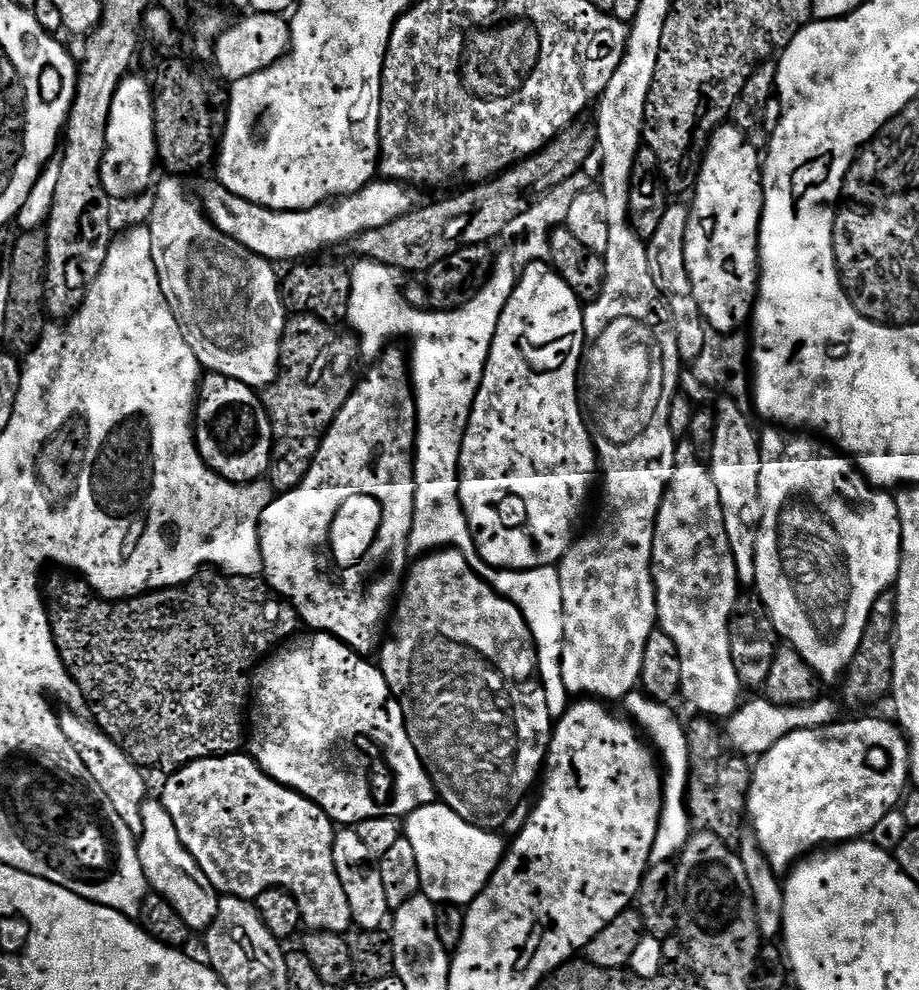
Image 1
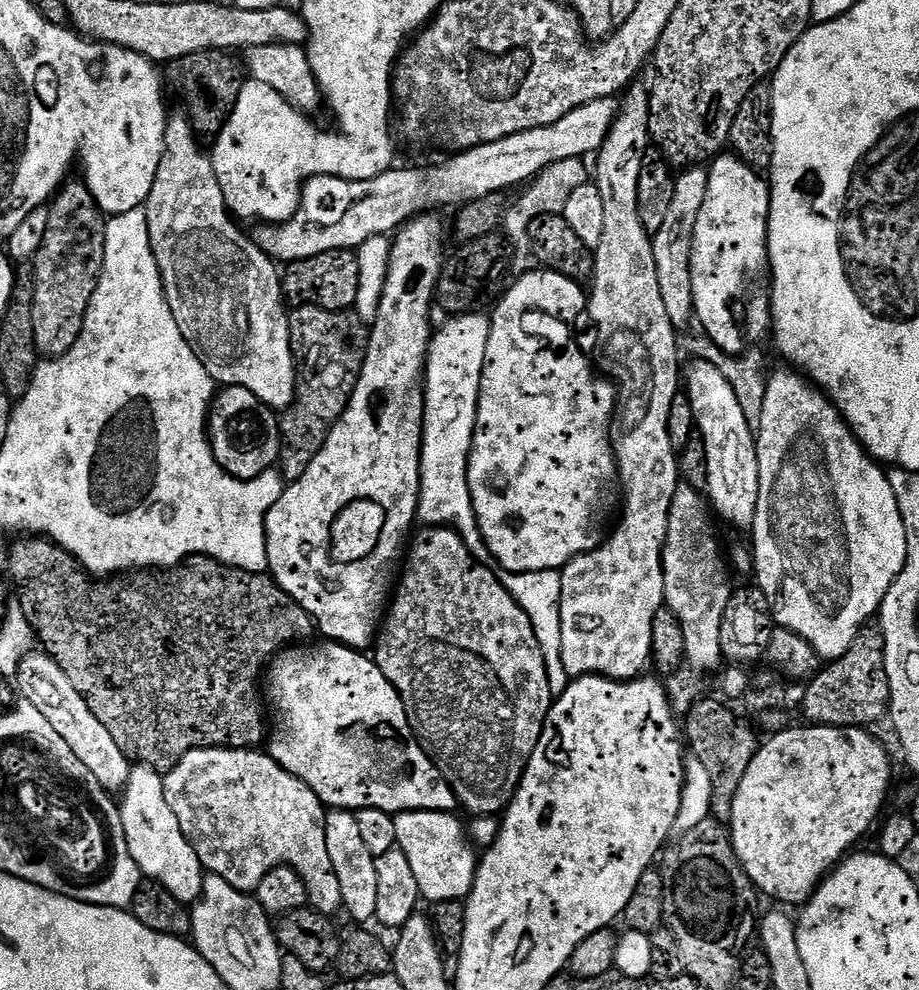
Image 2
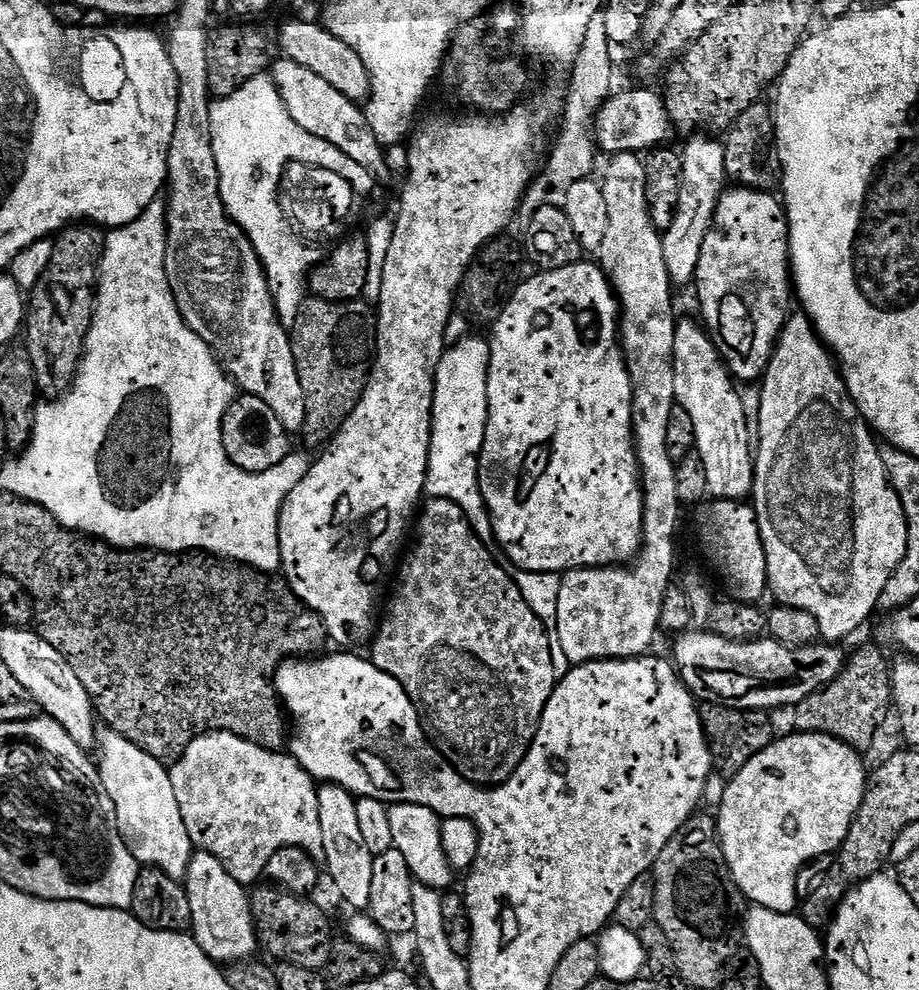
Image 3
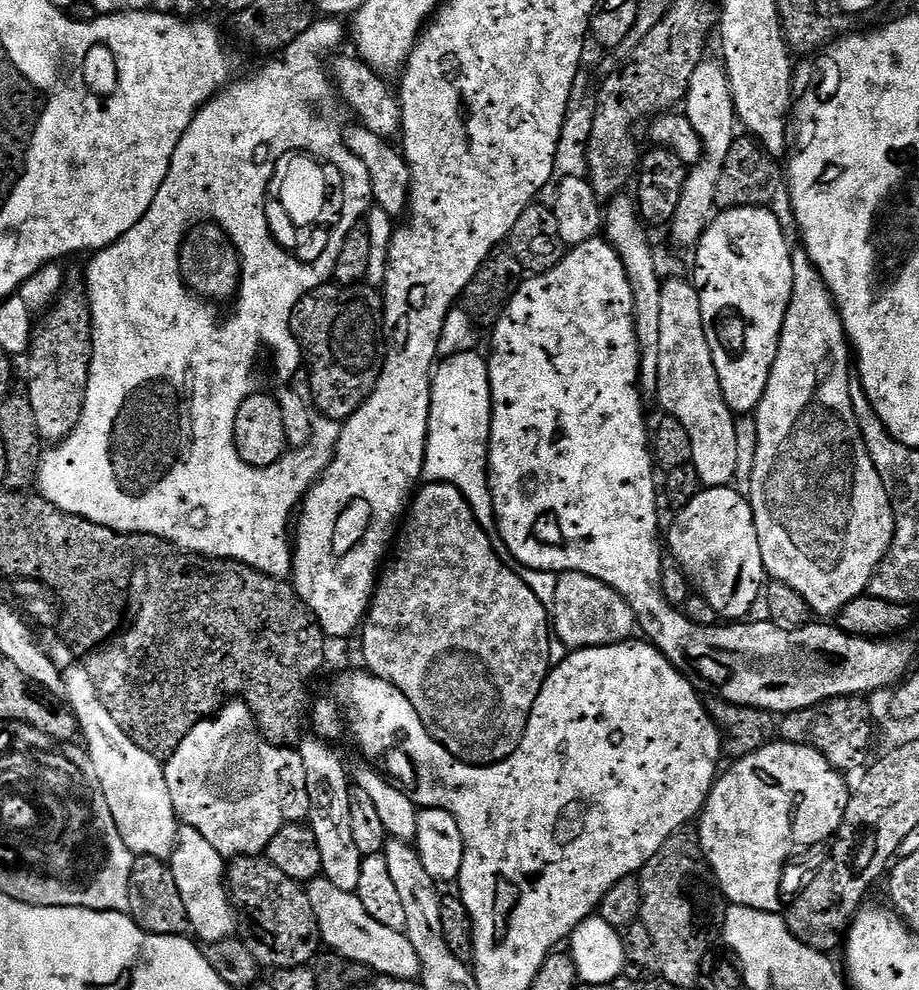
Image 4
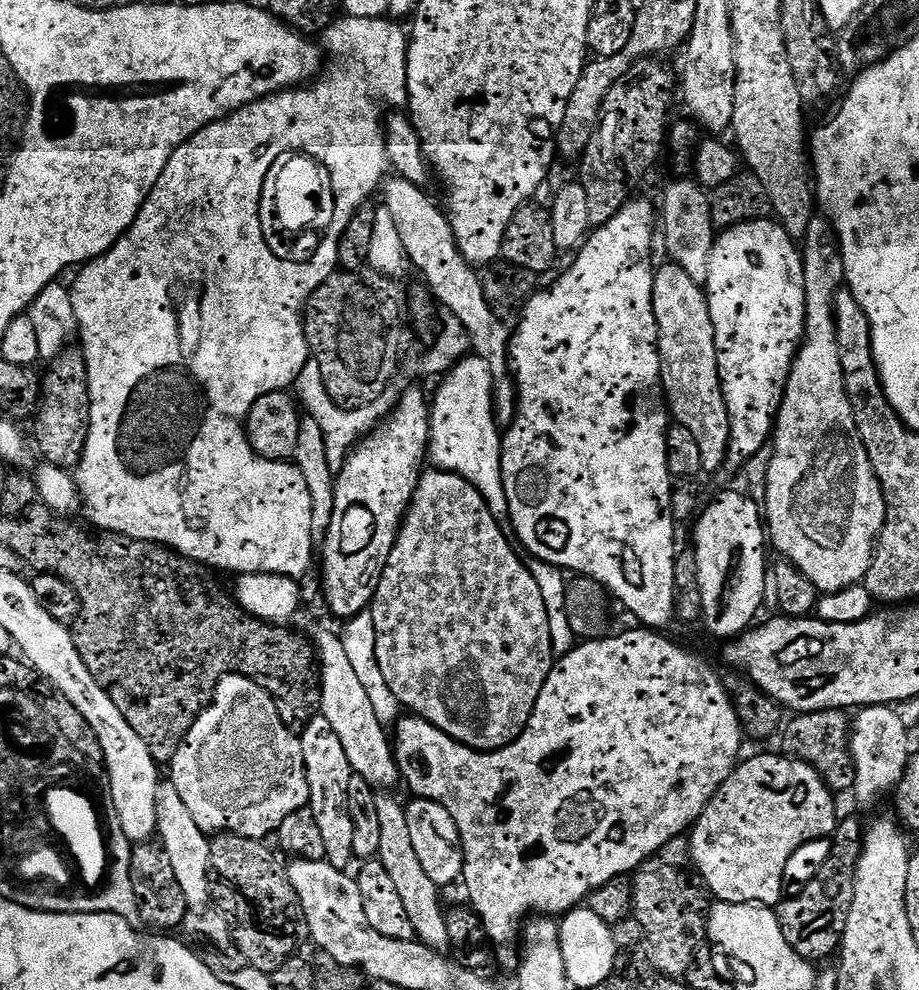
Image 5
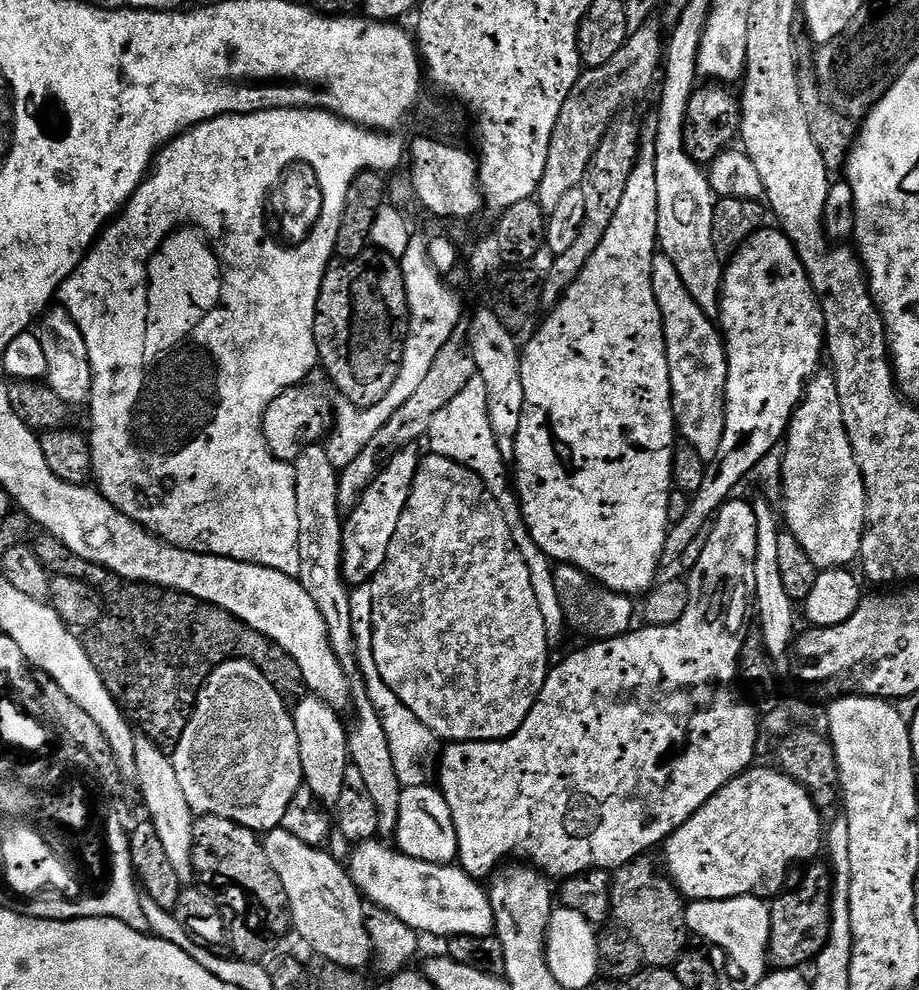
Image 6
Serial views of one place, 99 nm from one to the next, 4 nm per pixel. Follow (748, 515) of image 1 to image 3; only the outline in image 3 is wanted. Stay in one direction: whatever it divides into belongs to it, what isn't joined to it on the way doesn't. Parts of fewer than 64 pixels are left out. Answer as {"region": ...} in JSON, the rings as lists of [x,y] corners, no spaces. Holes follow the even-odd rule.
{"region":[[[681,319],[676,325],[676,333],[674,334],[674,394],[676,395],[676,403],[679,407],[687,410],[694,422],[694,434],[696,435],[695,451],[699,452],[702,463],[706,466],[706,482],[708,483],[709,493],[717,500],[744,500],[752,496],[754,483],[754,450],[746,438],[746,414],[742,410],[742,402],[740,401],[737,385],[734,383],[727,366],[724,365],[724,359],[720,356],[720,351],[716,349],[716,344],[712,341],[707,331],[697,321],[696,324],[692,320]]]}

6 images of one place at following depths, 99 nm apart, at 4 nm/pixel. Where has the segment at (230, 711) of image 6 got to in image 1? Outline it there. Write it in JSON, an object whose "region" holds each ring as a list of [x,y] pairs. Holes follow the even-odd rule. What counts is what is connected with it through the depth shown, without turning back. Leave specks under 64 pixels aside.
{"region":[[[248,754],[195,760],[165,780],[168,781],[164,784],[162,803],[166,814],[174,818],[174,830],[178,830],[178,838],[182,846],[186,846],[190,858],[198,862],[202,874],[210,878],[210,886],[214,886],[221,896],[237,896],[255,902],[258,894],[268,888],[284,888],[298,902],[305,929],[344,934],[353,927],[350,902],[346,890],[342,890],[338,870],[334,870],[337,829],[319,804],[271,780]]]}

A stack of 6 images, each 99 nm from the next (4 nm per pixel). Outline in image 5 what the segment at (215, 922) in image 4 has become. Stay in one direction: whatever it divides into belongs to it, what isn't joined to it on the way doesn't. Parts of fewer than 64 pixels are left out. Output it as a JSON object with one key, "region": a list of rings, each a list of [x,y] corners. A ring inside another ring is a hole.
{"region":[[[170,782],[160,785],[160,801],[156,807],[156,831],[159,843],[164,845],[166,854],[170,854],[170,863],[174,865],[174,875],[182,885],[182,894],[186,894],[189,909],[200,910],[209,903],[208,868],[210,867],[210,840],[204,831],[190,818],[186,802],[178,798],[175,786]]]}

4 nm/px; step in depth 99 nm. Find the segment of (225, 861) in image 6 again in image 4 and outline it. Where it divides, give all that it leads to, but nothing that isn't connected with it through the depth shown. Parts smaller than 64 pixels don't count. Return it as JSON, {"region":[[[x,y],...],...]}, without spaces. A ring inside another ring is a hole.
{"region":[[[260,856],[235,857],[227,865],[226,883],[229,892],[236,888],[232,899],[241,913],[253,913],[260,918],[260,924],[280,924],[280,944],[252,944],[250,954],[254,954],[261,966],[268,970],[302,968],[315,961],[322,941],[318,918],[314,918],[305,885],[286,878],[278,866]]]}

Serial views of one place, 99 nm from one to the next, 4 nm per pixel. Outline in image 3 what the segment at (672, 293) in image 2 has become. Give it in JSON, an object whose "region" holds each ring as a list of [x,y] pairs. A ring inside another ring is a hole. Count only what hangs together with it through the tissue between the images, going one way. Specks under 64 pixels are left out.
{"region":[[[696,134],[685,148],[682,148],[682,190],[678,198],[678,210],[674,222],[662,232],[662,258],[666,260],[666,270],[673,285],[691,285],[696,278],[698,258],[702,254],[702,242],[712,228],[712,219],[720,201],[720,195],[726,191],[726,162],[724,146],[718,139],[711,140],[711,135]]]}

